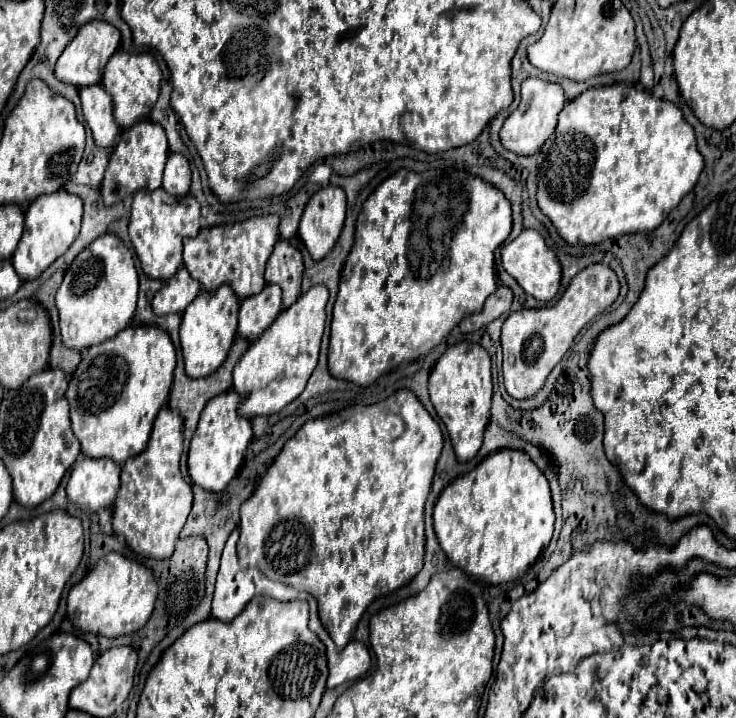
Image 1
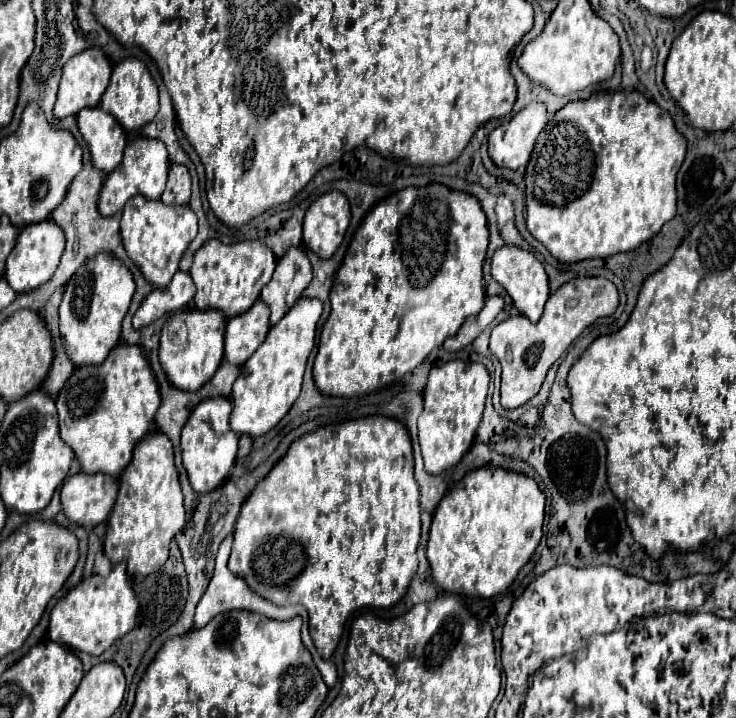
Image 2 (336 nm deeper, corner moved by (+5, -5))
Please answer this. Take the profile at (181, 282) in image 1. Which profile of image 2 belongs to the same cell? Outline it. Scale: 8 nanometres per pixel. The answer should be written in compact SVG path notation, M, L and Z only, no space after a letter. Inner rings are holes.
M178 271L170 285L168 287L162 287L162 289L154 289L144 301L142 305L138 307L134 319L132 319L132 325L134 329L140 329L140 327L146 327L150 325L152 321L160 319L162 315L166 313L172 313L172 311L180 311L184 309L192 299L194 299L194 283L190 279L188 273L184 271Z

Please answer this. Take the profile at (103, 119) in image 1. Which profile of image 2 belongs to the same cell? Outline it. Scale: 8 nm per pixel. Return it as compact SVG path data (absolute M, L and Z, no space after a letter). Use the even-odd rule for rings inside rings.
M86 107L78 115L78 129L86 139L94 167L110 173L122 161L126 133L116 119L100 107Z

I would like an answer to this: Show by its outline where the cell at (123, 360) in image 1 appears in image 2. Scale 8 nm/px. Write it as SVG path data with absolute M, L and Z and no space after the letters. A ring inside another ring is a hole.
M118 343L104 363L76 367L62 387L56 399L60 437L74 449L84 473L118 477L130 463L134 445L148 433L158 407L158 385L142 347Z

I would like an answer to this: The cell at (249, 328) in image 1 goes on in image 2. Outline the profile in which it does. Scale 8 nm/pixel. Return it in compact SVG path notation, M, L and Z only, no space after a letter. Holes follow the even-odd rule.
M258 299L250 311L228 319L226 337L224 337L224 357L226 361L242 367L250 355L262 345L270 331L268 307Z

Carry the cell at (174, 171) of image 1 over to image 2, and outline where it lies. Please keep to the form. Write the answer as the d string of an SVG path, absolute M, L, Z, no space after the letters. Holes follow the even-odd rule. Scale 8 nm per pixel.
M172 165L160 201L166 205L188 205L188 199L190 199L190 173L184 165Z

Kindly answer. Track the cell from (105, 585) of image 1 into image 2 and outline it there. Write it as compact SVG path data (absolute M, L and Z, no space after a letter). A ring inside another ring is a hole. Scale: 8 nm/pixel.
M126 563L114 565L110 575L104 579L100 575L90 575L80 581L50 613L48 637L54 643L68 645L76 651L90 655L104 653L116 639L134 629L138 615L138 599L126 575Z

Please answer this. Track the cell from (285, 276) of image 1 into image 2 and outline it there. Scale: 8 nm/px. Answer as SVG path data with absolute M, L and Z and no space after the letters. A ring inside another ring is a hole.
M290 247L276 263L272 281L262 289L260 299L270 307L270 323L276 325L302 297L302 291L312 281L312 267L300 247Z

